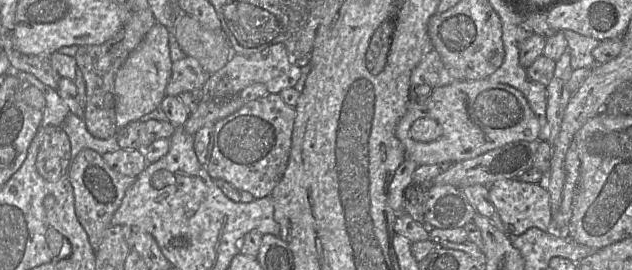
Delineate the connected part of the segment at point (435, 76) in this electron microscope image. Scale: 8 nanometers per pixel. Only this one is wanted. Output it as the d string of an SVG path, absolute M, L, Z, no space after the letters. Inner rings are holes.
M433 49L422 58L411 73L409 101L418 100L418 95L415 91L418 85L426 84L433 89L451 84L454 81L444 66L440 55Z

